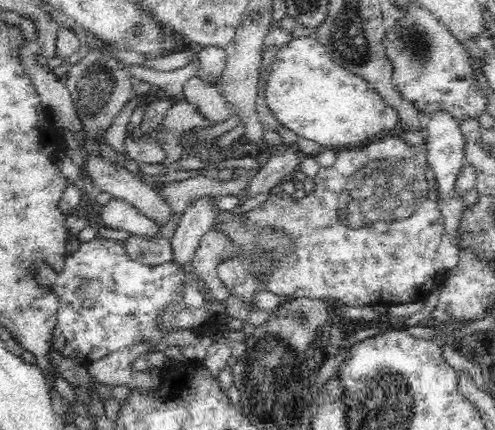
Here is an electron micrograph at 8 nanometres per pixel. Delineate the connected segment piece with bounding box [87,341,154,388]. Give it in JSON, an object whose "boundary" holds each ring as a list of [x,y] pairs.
{"boundary":[[[142,341],[138,344],[132,344],[126,350],[112,352],[100,360],[96,360],[88,364],[89,376],[100,384],[115,387],[124,385],[128,387],[146,386],[148,382],[152,384],[154,380],[153,373],[141,373],[132,370],[132,364],[139,356],[143,356],[146,352],[151,351],[149,344],[143,344]]]}

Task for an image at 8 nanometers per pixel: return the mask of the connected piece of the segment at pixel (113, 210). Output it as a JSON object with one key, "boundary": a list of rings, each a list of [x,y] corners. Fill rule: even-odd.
{"boundary":[[[121,198],[110,199],[98,208],[97,217],[102,224],[113,230],[125,231],[144,239],[159,237],[159,225]]]}

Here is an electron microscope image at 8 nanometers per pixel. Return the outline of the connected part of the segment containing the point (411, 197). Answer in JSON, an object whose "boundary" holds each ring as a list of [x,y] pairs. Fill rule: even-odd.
{"boundary":[[[386,135],[379,140],[371,140],[369,143],[360,144],[358,147],[338,148],[334,150],[336,160],[330,167],[320,167],[315,176],[315,187],[310,194],[305,195],[302,200],[292,200],[290,194],[284,191],[270,194],[268,199],[248,213],[250,224],[268,224],[270,228],[285,228],[293,236],[293,243],[297,249],[293,257],[286,260],[274,272],[267,291],[285,295],[286,297],[306,297],[311,299],[332,299],[351,306],[364,306],[374,304],[394,305],[406,304],[406,302],[430,302],[435,296],[438,288],[443,282],[445,268],[438,257],[438,246],[444,236],[445,222],[438,209],[438,191],[436,191],[437,178],[434,175],[424,148],[410,145],[400,136]]]}

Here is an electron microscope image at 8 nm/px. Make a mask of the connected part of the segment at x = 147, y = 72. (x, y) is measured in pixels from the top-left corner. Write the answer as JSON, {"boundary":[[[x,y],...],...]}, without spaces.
{"boundary":[[[198,59],[190,61],[181,68],[170,71],[160,71],[138,64],[124,64],[131,78],[139,78],[151,84],[156,84],[169,94],[173,102],[178,102],[183,96],[183,86],[192,76],[197,76],[200,68]]]}

